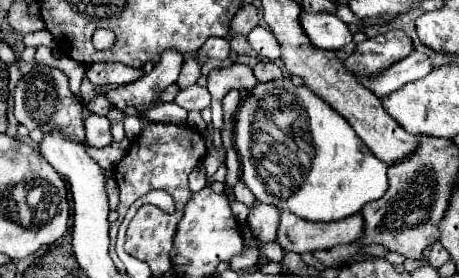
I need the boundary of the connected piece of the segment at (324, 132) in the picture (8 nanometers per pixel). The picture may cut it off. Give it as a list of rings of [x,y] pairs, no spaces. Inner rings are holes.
[[[286,76],[281,81],[254,86],[236,114],[234,146],[242,160],[242,180],[252,190],[252,194],[260,202],[272,204],[280,210],[288,210],[298,218],[310,222],[342,220],[360,212],[364,204],[382,198],[388,190],[388,166],[370,152],[370,148],[358,138],[354,128],[334,108],[330,108],[304,86],[294,88],[290,77]],[[274,88],[292,90],[292,98],[296,106],[300,106],[292,108],[294,116],[306,116],[304,120],[290,120],[288,134],[294,140],[294,154],[278,156],[278,160],[270,158],[272,132],[256,128],[260,112],[260,92],[270,94],[270,90]]]

